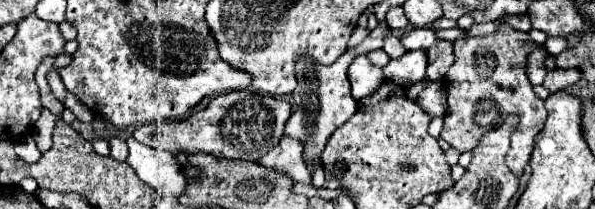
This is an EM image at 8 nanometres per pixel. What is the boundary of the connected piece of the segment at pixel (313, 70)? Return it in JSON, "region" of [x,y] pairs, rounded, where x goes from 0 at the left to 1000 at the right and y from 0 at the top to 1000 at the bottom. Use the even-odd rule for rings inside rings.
{"region":[[[634,120],[624,148],[624,167],[613,177],[613,196],[607,215],[583,234],[560,311],[539,311],[536,292],[523,282],[516,263],[506,263],[499,282],[499,301],[496,301],[499,416],[492,435],[496,541],[482,579],[479,646],[496,656],[496,665],[503,665],[509,684],[509,703],[513,703],[509,751],[516,761],[519,809],[526,809],[523,780],[533,780],[533,761],[539,751],[543,703],[546,703],[546,675],[563,627],[563,608],[570,608],[573,589],[587,579],[597,550],[597,531],[600,531],[600,493],[597,493],[597,474],[590,464],[590,435],[587,435],[587,378],[583,378],[587,311],[593,301],[597,273],[613,263],[613,254],[620,254],[627,234],[644,225],[644,177],[647,177],[647,139],[640,120]]]}

